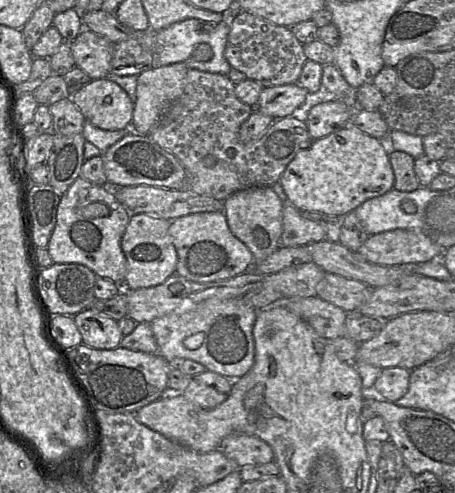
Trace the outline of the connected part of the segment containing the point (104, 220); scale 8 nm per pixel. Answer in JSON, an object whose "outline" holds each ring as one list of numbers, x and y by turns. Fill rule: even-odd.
{"outline":[[78,177,61,196,57,207,56,224,46,249,56,264,82,264,91,269,98,277,108,278,117,284,123,284,127,273,127,261,121,249,121,239,131,215,132,213,117,200,113,188,108,185,93,184],[96,202,105,204,109,209,109,214,103,217,85,217,80,214,82,207]]}

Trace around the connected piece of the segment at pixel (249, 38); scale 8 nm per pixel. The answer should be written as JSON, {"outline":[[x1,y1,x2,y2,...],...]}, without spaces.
{"outline":[[246,11,231,17,224,56,232,68,265,88,297,83,307,57,291,29,276,25]]}

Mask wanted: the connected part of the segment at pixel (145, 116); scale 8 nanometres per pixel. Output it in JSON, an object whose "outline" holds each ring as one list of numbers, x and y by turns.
{"outline":[[174,63,138,75,131,129,148,135,162,114,183,93,188,68]]}

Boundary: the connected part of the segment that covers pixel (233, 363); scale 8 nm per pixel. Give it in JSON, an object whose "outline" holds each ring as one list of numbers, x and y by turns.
{"outline":[[242,297,220,300,220,299,208,299,206,301,198,303,195,307,190,310,176,310,175,312,166,314,162,317,154,319,150,324,152,327,152,332,155,337,156,343,159,348,159,354,169,362,170,364,176,364,183,360,192,360,203,365,208,371,217,373,226,377,227,379,234,381,239,380,241,377,246,375,254,365,255,360,255,344,253,338,253,326,256,320,257,312,261,309,254,309,250,305,247,305]]}

